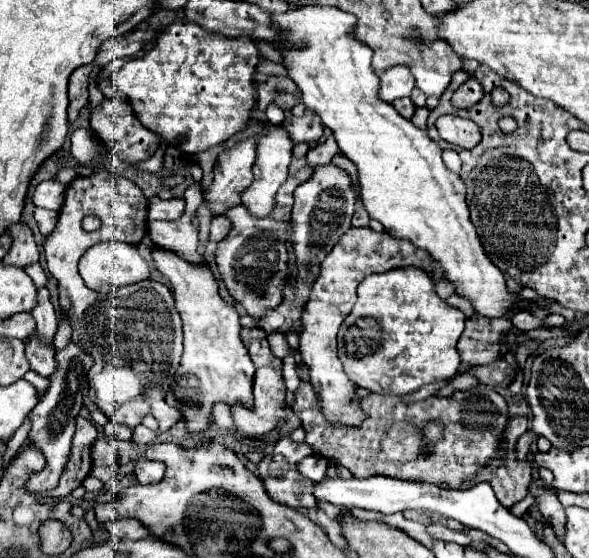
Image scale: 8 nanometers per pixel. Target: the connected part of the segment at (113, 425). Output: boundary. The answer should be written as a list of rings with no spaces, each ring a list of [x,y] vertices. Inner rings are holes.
[[[108,420],[106,428],[103,428],[103,432],[112,440],[130,440],[132,438],[132,430],[124,424],[118,424],[114,420]]]

